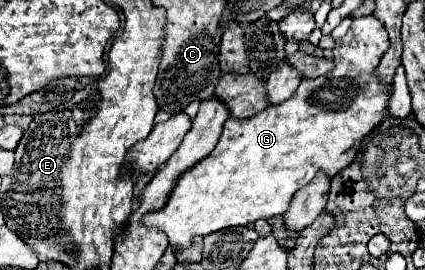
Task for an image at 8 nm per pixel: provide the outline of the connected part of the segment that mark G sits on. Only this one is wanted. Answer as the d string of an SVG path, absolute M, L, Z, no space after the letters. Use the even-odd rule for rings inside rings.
M375 16L355 18L349 32L339 38L333 48L335 68L329 74L323 74L317 80L301 80L299 88L289 100L277 106L269 106L253 118L229 118L215 150L177 180L167 206L159 212L143 216L143 224L147 224L147 228L159 228L161 232L165 232L173 250L177 250L189 248L195 236L209 236L211 232L231 226L249 226L259 218L269 220L273 216L281 216L289 208L293 194L301 186L309 184L313 180L313 174L325 172L329 178L333 178L343 168L347 168L361 150L363 138L371 134L371 130L379 122L385 120L393 90L391 86L379 82L375 68L379 66L379 60L387 50L389 36L385 26Z

